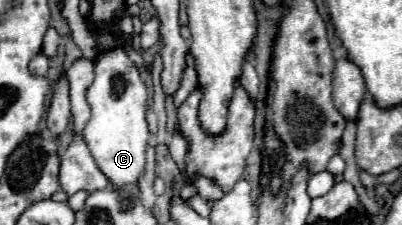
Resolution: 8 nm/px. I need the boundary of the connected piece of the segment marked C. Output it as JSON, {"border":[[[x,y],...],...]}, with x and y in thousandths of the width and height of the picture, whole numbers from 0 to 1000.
{"border":[[[299,151],[313,187],[308,213],[269,222],[239,249],[234,320],[239,347],[219,391],[219,462],[229,480],[229,524],[209,569],[214,640],[254,756],[274,800],[284,844],[323,862],[343,836],[343,800],[358,773],[363,649],[368,649],[368,551],[363,551],[363,373],[348,347],[343,302],[318,267],[318,213],[328,204],[328,160]]]}

